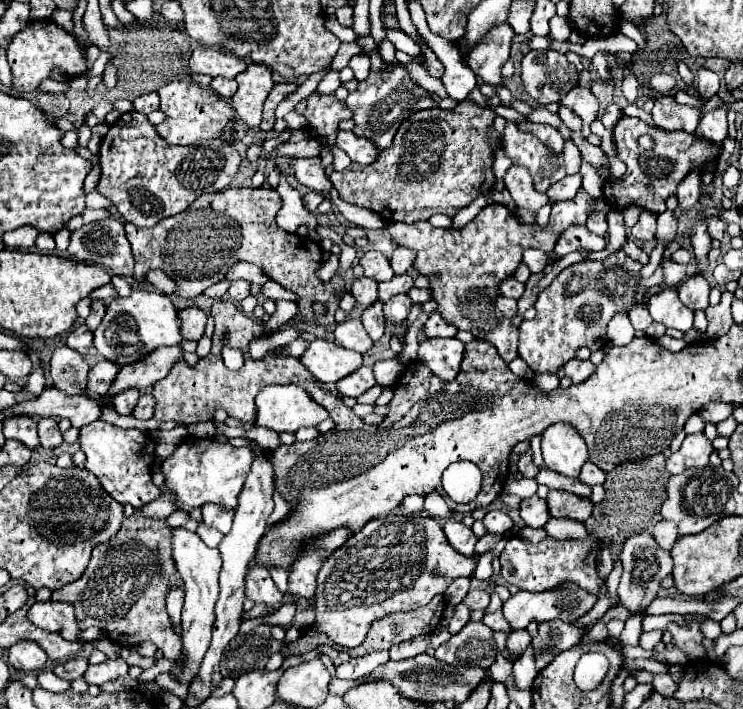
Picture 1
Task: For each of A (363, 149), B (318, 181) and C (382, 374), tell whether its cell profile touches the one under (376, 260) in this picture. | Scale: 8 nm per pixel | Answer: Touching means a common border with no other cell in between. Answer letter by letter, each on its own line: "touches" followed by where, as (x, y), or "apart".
A: apart
B: apart
C: apart

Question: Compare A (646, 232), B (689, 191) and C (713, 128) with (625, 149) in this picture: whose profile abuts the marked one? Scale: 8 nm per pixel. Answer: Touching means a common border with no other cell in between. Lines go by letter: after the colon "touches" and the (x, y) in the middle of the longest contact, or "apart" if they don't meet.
A: touches (650, 211)
B: touches (688, 175)
C: touches (706, 141)

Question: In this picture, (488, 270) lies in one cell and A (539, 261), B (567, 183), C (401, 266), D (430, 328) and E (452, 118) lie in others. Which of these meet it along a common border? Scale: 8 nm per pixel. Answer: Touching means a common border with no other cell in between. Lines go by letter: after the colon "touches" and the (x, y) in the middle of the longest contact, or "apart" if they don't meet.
A: touches (533, 248)
B: touches (570, 199)
C: touches (409, 248)
D: touches (447, 320)
E: touches (407, 222)

